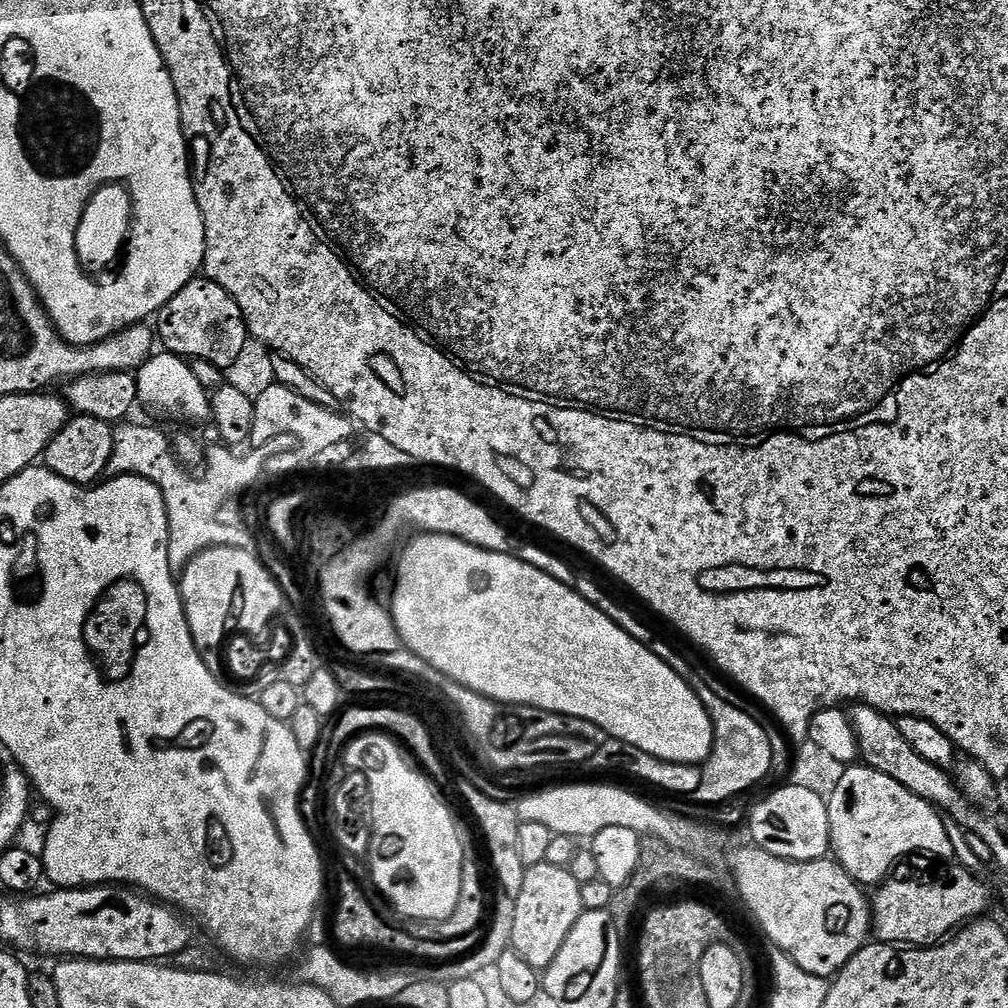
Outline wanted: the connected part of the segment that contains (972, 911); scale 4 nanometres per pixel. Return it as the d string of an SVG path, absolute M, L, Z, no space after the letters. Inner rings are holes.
M953 867L952 876L941 880L889 879L879 885L880 892L871 901L872 932L881 944L889 946L935 946L953 933L979 920L992 904L992 892L979 875Z

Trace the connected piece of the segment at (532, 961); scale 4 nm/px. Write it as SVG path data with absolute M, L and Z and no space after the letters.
M545 862L524 869L522 890L515 896L516 909L510 948L531 968L546 969L550 962L554 962L554 958L558 958L562 942L566 942L570 930L574 930L574 922L578 922L578 918L585 912L580 885L568 867Z

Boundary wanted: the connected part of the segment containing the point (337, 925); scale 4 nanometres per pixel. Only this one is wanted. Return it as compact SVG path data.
M344 880L344 885L338 889L340 901L336 904L336 913L332 916L332 928L336 931L336 940L340 944L345 944L348 948L377 948L380 952L404 952L407 948L417 948L424 956L429 956L432 962L452 962L457 958L464 958L469 955L469 941L463 940L443 940L442 942L430 942L421 944L418 938L412 936L411 931L403 932L400 928L395 928L392 924L387 924L378 913L372 909L373 901L369 897L363 896Z

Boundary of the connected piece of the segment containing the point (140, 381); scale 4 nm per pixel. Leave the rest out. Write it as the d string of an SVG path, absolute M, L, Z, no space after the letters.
M154 354L144 367L135 373L138 386L137 401L152 416L160 420L173 420L176 426L203 425L212 419L210 392L195 378L190 363L183 356Z

